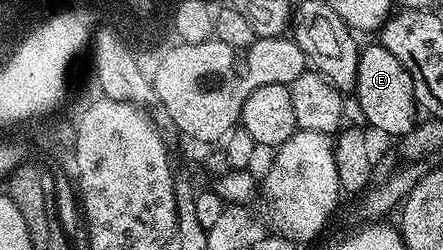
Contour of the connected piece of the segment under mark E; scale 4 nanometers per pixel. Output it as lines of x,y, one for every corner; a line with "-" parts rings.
372,41
364,46
357,61
357,81
353,98
359,102
359,111
363,114
362,121
373,129
382,129
392,137
407,135
417,126
415,111
417,104
413,93
413,77
409,77
409,69
389,53
382,43

